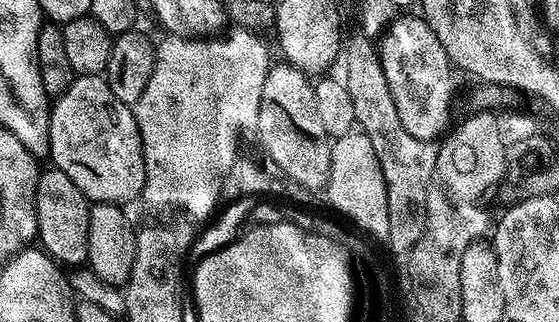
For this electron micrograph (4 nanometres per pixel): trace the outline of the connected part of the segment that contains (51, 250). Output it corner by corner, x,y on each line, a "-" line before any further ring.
48,167
41,172
36,188
36,232
39,244
49,257
64,267
80,267
89,260
88,196
61,169

